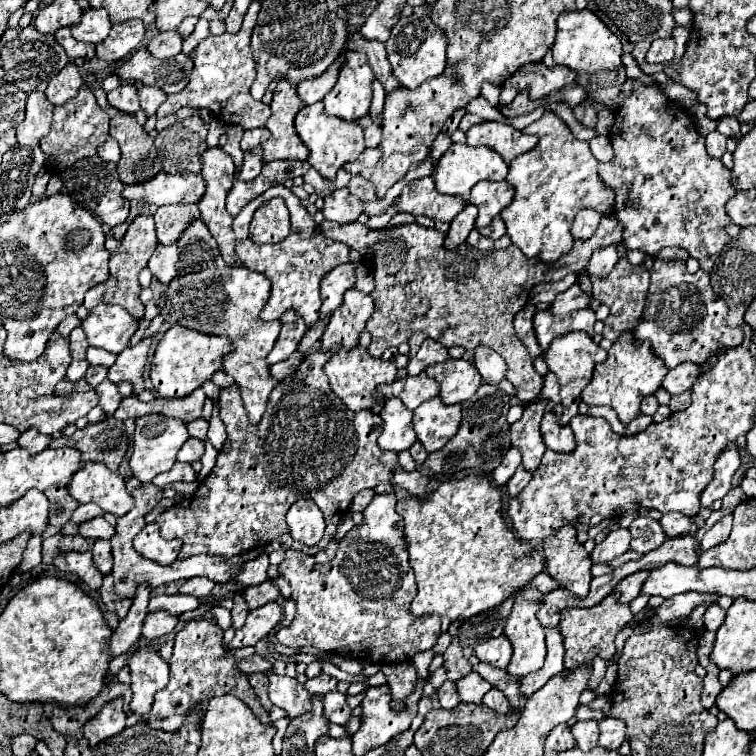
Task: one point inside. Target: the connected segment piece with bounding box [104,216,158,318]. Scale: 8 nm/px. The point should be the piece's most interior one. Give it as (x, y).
(139, 242)

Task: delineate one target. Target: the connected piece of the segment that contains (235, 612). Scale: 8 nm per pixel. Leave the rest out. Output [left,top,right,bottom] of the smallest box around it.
[232,594,248,630]

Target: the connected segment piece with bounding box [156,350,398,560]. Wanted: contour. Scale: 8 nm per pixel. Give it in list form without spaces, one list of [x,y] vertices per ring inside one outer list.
[[[334,350],[308,352],[302,364],[276,384],[262,420],[254,426],[250,426],[242,408],[238,384],[220,388],[220,418],[226,424],[228,438],[218,454],[218,462],[200,482],[186,510],[174,506],[156,520],[162,538],[182,540],[178,558],[208,554],[230,560],[272,540],[316,554],[318,548],[300,546],[292,540],[284,518],[288,506],[300,498],[312,498],[318,504],[326,520],[320,548],[326,548],[334,536],[330,534],[330,518],[344,516],[356,492],[390,480],[398,458],[376,444],[382,432],[382,418],[372,410],[348,410],[330,390],[322,366],[332,354]]]

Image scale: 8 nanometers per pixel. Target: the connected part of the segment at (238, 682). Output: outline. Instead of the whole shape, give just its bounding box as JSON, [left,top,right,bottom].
[146,618,270,732]

